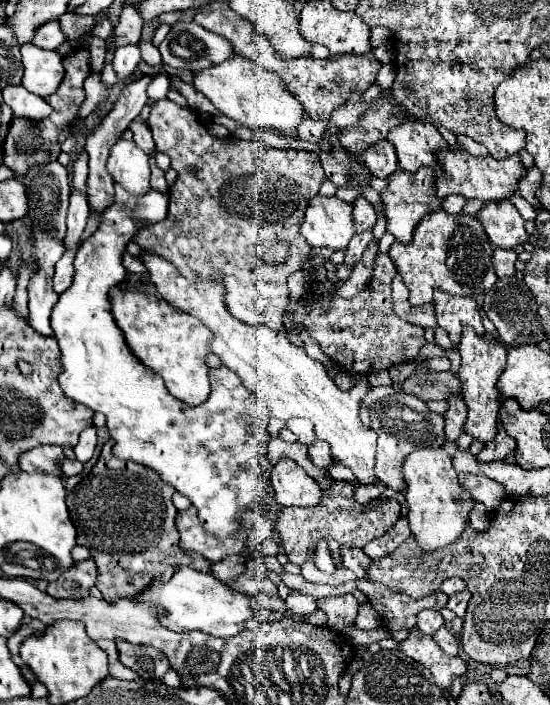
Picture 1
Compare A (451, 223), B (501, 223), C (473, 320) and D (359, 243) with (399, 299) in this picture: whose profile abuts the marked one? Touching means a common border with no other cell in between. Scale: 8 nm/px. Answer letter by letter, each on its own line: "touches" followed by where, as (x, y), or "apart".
A: touches (407, 293)
B: apart
C: touches (434, 312)
D: apart

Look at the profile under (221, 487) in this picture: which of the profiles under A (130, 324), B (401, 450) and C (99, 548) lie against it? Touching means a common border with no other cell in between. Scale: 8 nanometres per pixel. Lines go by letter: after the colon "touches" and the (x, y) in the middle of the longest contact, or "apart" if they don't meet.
A: touches (148, 367)
B: apart
C: touches (141, 463)

